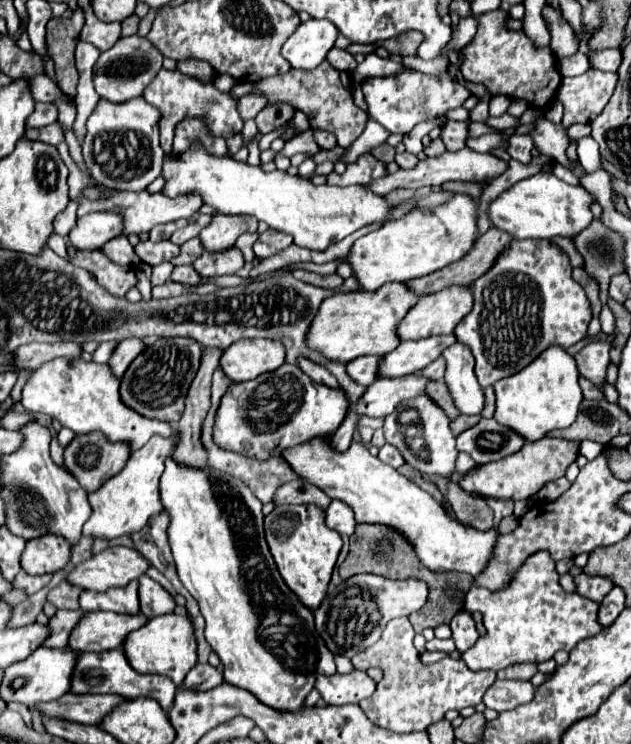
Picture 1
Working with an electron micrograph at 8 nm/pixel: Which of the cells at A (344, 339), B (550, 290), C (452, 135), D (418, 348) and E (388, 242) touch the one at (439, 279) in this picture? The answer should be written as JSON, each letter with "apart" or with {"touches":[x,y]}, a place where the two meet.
{"A":{"touches":[410,290]},"B":{"touches":[492,262]},"C":"apart","D":"apart","E":{"touches":[445,266]}}

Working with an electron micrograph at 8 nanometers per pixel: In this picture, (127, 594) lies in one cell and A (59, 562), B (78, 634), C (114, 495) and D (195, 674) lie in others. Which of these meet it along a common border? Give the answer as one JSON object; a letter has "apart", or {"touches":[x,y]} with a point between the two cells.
{"A":"apart","B":{"touches":[112,611]},"C":"apart","D":"apart"}

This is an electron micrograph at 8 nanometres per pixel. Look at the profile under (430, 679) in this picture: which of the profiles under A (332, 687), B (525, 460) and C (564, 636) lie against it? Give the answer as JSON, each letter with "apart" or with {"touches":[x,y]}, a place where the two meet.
{"A":{"touches":[370,695]},"B":"apart","C":{"touches":[475,670]}}

